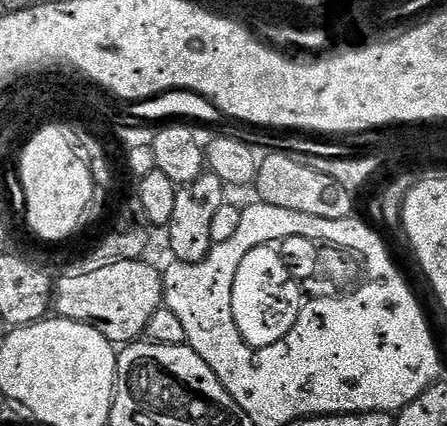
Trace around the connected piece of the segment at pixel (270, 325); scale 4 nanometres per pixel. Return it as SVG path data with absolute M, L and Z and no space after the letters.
M273 245L255 247L246 254L238 266L231 305L234 308L235 325L252 348L273 345L293 329L298 314L304 310L301 288L303 288L301 283L286 268L281 251L277 247Z

